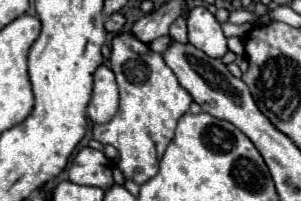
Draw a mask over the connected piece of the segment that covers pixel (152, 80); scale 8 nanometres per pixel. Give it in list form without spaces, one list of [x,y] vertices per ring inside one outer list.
[[[132,32],[114,36],[110,68],[116,74],[120,88],[120,108],[110,122],[94,126],[94,140],[112,144],[120,154],[118,168],[124,172],[124,176],[136,184],[144,184],[158,172],[158,162],[174,138],[178,118],[188,112],[192,96],[180,86],[176,74],[166,66],[162,54],[152,52],[150,46],[134,38]]]

